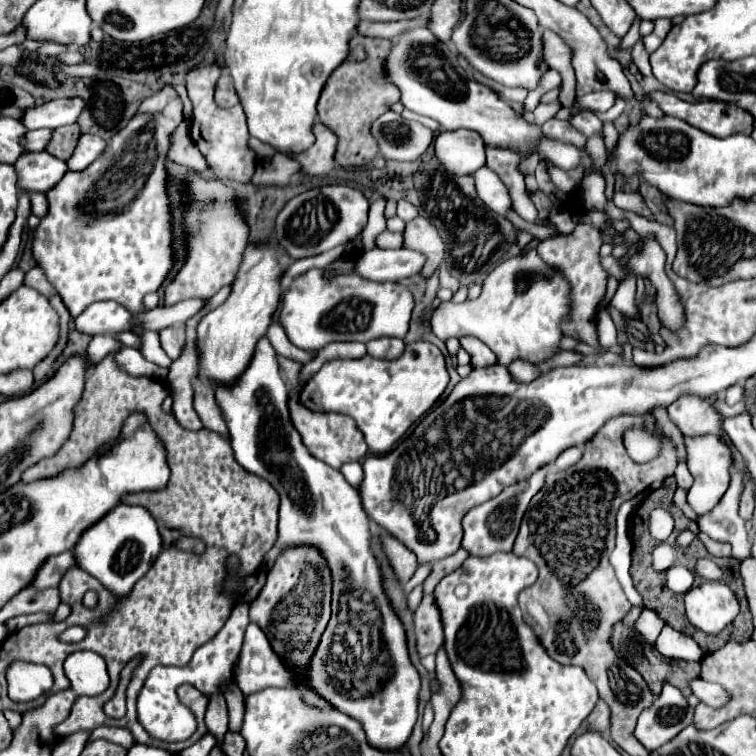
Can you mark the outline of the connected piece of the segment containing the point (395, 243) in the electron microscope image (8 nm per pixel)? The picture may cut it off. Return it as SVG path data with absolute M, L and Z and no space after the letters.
M383 231L377 237L377 245L383 249L401 249L403 247L403 233L391 233L391 231Z

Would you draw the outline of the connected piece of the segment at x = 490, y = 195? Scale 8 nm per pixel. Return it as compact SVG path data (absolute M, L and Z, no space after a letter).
M481 167L479 171L475 171L475 183L477 183L477 193L479 199L495 213L499 215L507 215L509 211L513 211L513 201L509 195L509 189L505 187L505 183L497 177L495 171L491 171L489 167Z

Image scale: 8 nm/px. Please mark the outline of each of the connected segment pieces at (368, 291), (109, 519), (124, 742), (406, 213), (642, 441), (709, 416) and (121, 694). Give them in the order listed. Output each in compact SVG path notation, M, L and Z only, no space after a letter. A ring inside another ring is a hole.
M341 255L333 263L329 263L325 269L309 269L307 273L295 277L283 297L283 307L279 311L279 323L287 331L287 337L303 347L303 349L315 349L319 351L331 341L371 341L379 337L399 337L403 339L409 329L411 309L413 309L413 295L407 287L399 283L377 283L367 281L355 273L355 257L353 255ZM329 271L333 271L333 277L325 277Z
M121 503L81 533L73 553L81 569L101 581L103 587L115 597L115 601L123 601L123 597L131 593L131 587L149 571L159 549L161 537L151 513L141 505Z
M99 727L99 729L95 729L89 735L87 743L95 741L95 739L107 739L107 741L113 741L113 743L125 747L125 749L129 749L135 743L135 739L129 735L129 731L127 729L121 729L121 727Z
M399 201L397 203L397 217L401 217L405 223L415 219L419 215L419 211L409 203L409 201Z
M629 429L625 433L625 447L627 453L637 461L637 463L647 463L653 459L659 451L659 441L641 429Z
M681 397L673 405L667 407L669 419L679 427L681 433L715 433L719 435L719 415L709 405L709 401L701 397Z
M137 657L137 659L133 660L133 663L129 663L127 667L124 667L115 695L113 695L113 697L103 705L103 711L105 711L105 715L107 715L107 717L121 719L121 717L126 714L126 687L130 681L131 673L139 664L139 661L140 659Z

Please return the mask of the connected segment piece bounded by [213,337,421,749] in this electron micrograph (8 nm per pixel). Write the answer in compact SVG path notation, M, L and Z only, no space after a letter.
M265 337L259 339L249 367L237 377L237 381L233 385L213 385L213 389L215 401L231 435L231 447L237 463L249 473L269 481L281 497L279 539L263 559L263 565L271 567L283 547L307 543L319 547L321 553L327 555L327 563L333 571L333 615L323 633L323 641L319 643L319 653L315 653L315 669L309 673L311 687L317 693L323 693L323 697L327 697L339 711L361 721L371 745L379 749L399 749L409 739L417 721L417 695L421 683L417 669L409 661L405 629L381 589L379 565L369 549L373 533L369 529L367 513L361 507L359 493L337 469L331 469L327 463L311 457L303 445L299 431L295 431L289 417L287 387L283 385L275 351Z

